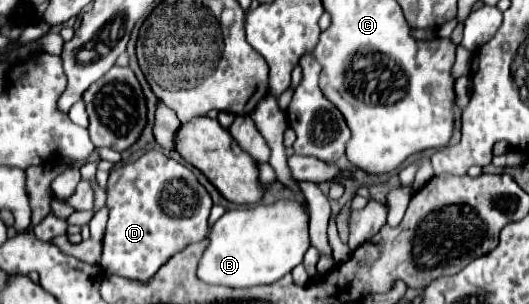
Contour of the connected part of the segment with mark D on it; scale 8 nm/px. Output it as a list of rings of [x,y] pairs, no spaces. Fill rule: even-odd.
[[[146,152],[136,162],[112,170],[106,196],[110,216],[100,260],[106,274],[148,282],[168,258],[208,236],[210,194],[192,170],[162,152]]]

